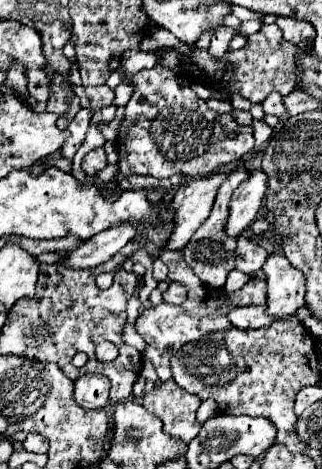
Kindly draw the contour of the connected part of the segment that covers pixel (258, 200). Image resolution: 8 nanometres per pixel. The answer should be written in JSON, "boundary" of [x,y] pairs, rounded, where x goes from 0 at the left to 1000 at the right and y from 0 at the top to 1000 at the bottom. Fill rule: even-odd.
{"boundary":[[[814,358],[770,362],[770,384],[733,401],[714,426],[714,461],[702,473],[708,503],[739,503],[789,473],[814,439],[814,422],[826,418],[826,401],[832,375],[820,375]]]}

